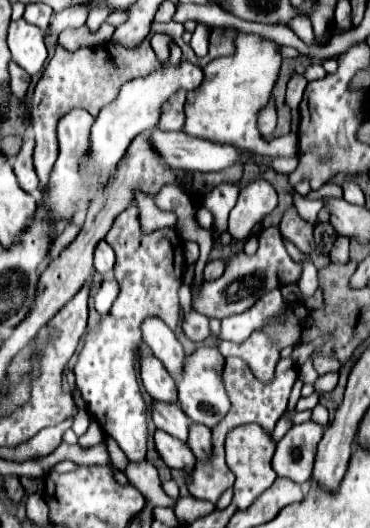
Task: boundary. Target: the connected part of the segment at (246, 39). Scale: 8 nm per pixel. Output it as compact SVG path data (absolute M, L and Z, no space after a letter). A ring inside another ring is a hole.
M235 34L235 52L231 56L213 58L203 68L203 82L197 90L187 94L185 102L185 126L183 132L209 138L213 142L229 142L242 152L257 152L271 156L296 156L299 153L298 135L290 133L290 139L264 140L257 130L257 112L267 104L269 94L279 78L283 64L281 44L267 40L259 34Z

